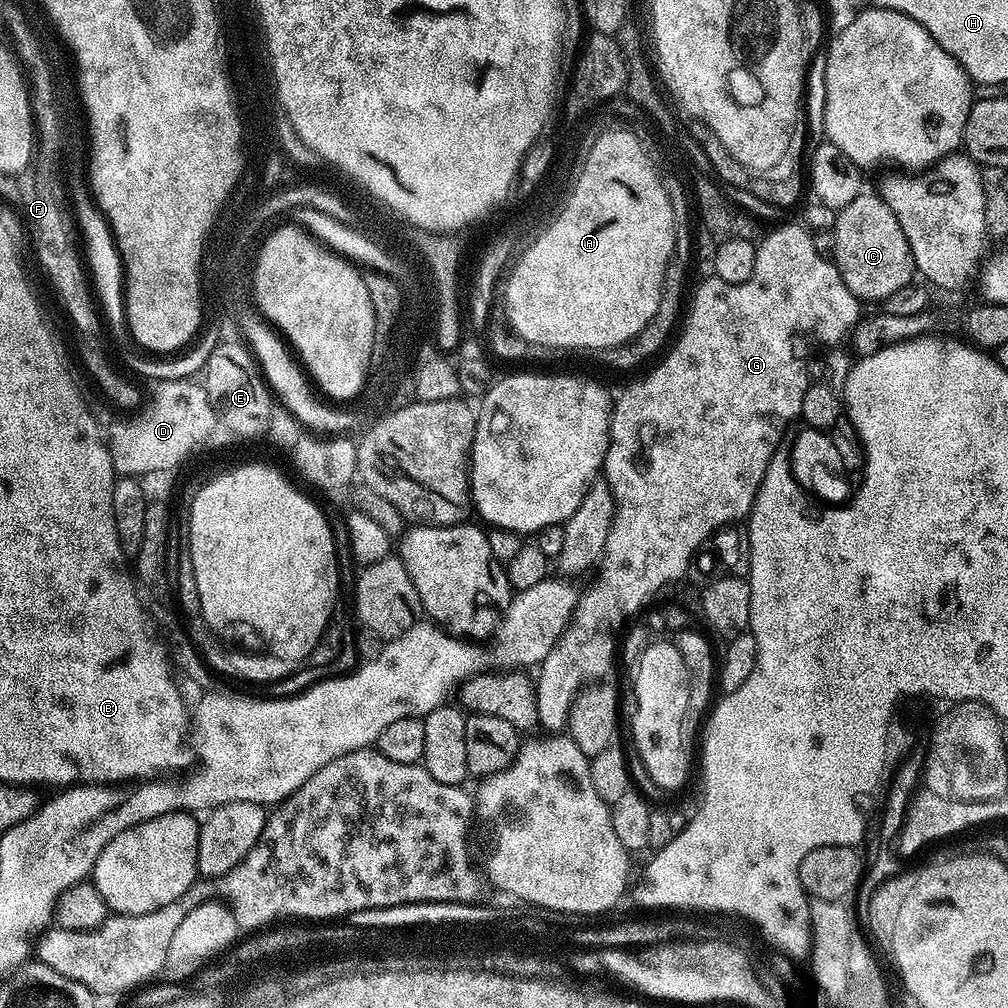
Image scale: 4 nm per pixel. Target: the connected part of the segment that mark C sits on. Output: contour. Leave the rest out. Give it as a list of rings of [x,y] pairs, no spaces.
[[[868,195],[854,198],[850,206],[837,211],[836,224],[830,229],[834,234],[831,259],[857,300],[883,302],[896,290],[902,290],[902,286],[913,283],[916,263],[910,254],[910,242],[906,242],[906,234],[902,234],[902,226],[894,218],[894,210],[890,210],[883,195]]]

